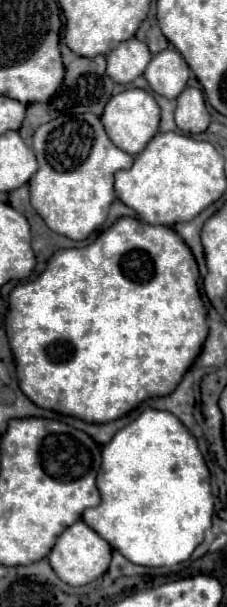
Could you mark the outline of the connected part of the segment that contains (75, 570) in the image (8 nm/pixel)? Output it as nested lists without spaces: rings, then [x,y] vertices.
[[[76,521],[60,539],[56,541],[56,547],[52,547],[48,561],[54,569],[54,573],[68,585],[86,585],[98,577],[102,577],[110,565],[112,557],[112,547],[94,531],[90,529],[84,521]]]

